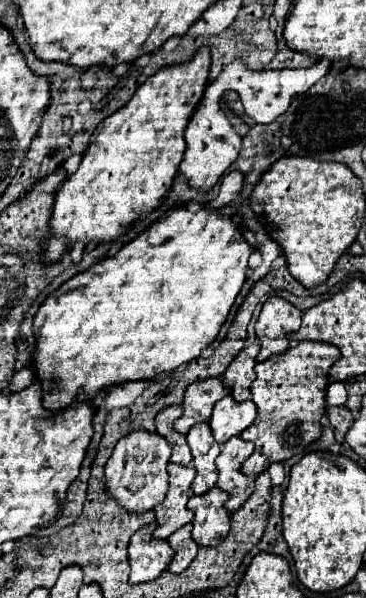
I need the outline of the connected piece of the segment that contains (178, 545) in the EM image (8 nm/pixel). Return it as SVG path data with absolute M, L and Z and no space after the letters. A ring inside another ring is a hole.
M188 523L188 525L180 527L176 533L172 533L168 537L168 541L170 541L170 545L172 545L174 553L176 553L170 567L168 567L168 571L172 571L172 573L182 573L198 553L198 545L190 537L190 529L192 529L192 525Z

